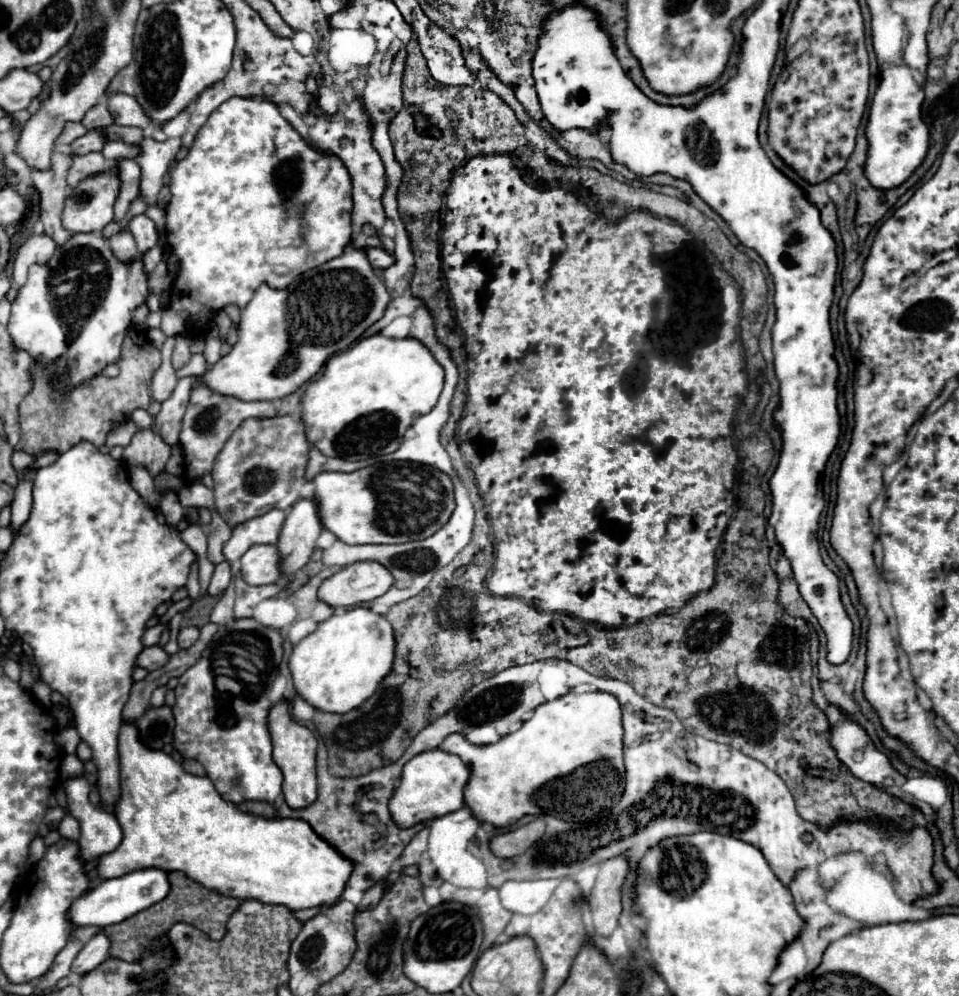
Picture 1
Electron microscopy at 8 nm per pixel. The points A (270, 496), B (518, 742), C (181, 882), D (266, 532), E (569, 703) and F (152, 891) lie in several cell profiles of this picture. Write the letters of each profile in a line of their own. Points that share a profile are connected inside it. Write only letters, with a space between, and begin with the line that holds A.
A
B E
C
D
F

